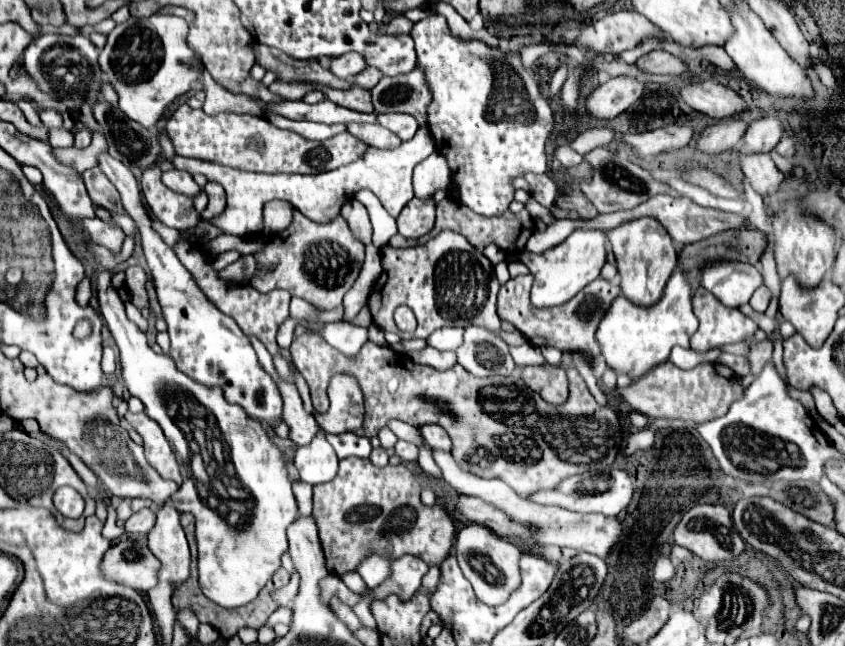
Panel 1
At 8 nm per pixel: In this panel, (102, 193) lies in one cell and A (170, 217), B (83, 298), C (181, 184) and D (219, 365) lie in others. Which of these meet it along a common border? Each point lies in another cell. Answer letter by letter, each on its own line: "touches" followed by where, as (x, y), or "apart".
A: apart
B: apart
C: apart
D: touches (114, 186)

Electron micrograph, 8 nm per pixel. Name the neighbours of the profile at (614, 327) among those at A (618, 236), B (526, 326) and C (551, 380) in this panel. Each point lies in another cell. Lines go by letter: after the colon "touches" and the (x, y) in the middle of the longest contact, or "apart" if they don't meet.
A: touches (657, 300)
B: touches (600, 323)
C: apart

